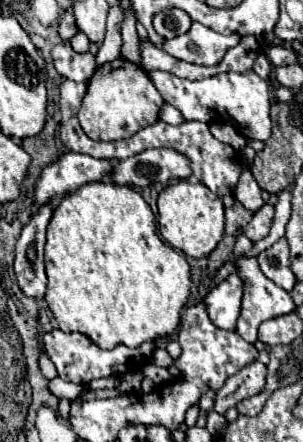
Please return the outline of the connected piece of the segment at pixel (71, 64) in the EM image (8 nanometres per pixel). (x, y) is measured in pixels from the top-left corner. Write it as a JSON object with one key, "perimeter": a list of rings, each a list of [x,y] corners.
{"perimeter":[[[59,43],[51,51],[55,71],[71,81],[89,81],[97,69],[91,53],[79,53],[67,43]]]}

